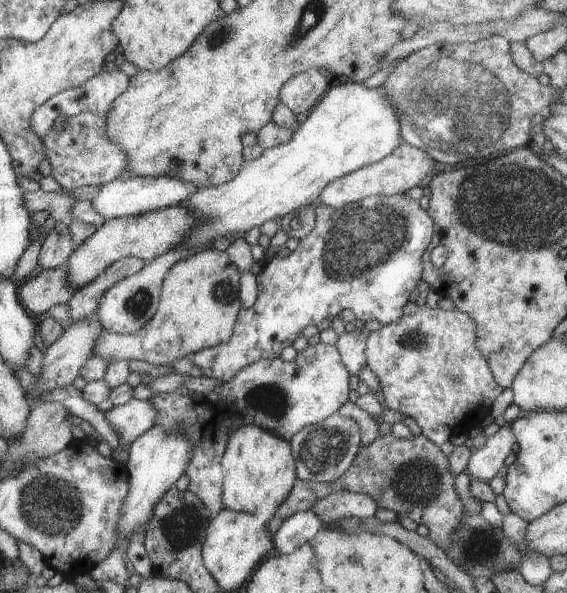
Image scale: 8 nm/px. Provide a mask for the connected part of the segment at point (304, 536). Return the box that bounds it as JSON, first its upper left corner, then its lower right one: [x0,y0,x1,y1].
[273,510,322,553]

